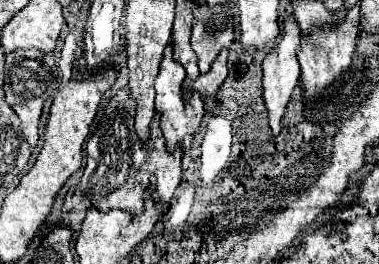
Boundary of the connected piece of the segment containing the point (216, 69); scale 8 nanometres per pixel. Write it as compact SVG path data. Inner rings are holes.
M221 50L221 54L215 58L215 62L211 64L211 70L207 74L199 76L197 80L185 80L187 82L185 96L189 92L199 92L201 98L215 96L225 78L227 78L227 50Z

